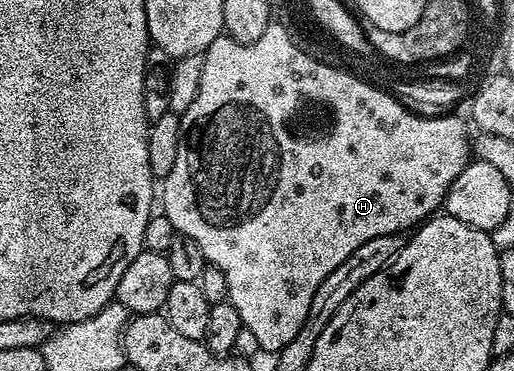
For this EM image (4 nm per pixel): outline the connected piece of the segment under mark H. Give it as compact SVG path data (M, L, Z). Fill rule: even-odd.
M281 21L270 22L267 30L263 33L263 37L259 37L259 41L254 43L240 43L232 39L230 35L222 33L215 41L211 41L211 45L203 53L203 73L199 82L198 93L191 105L185 112L181 113L181 136L179 137L179 154L175 156L175 165L171 169L171 173L163 181L165 192L160 192L159 203L163 206L163 214L171 221L174 232L178 235L186 235L191 237L191 241L195 241L195 245L199 245L199 249L203 249L203 257L206 264L210 268L217 268L222 271L227 283L227 302L235 305L235 309L239 309L239 317L241 325L247 329L251 329L251 333L255 333L255 338L259 341L261 351L267 353L278 353L283 350L284 346L289 341L294 340L295 335L303 329L303 323L307 320L307 313L310 312L311 301L314 300L315 291L322 284L323 279L333 272L347 257L351 257L351 253L355 253L355 249L359 249L359 245L363 245L366 241L371 241L374 237L387 237L388 235L399 235L409 233L418 225L430 218L444 204L445 195L449 191L449 186L455 181L455 177L459 177L459 173L463 173L463 169L471 162L471 135L469 139L469 131L465 128L465 123L456 113L444 113L436 115L433 118L425 118L422 115L417 115L409 111L408 108L402 106L399 99L389 91L380 91L374 87L372 82L367 82L365 85L356 83L349 78L349 69L345 73L339 73L335 67L331 65L319 65L313 63L312 58L307 59L305 55L301 55L303 49L291 41L290 28L287 29L281 24Z

